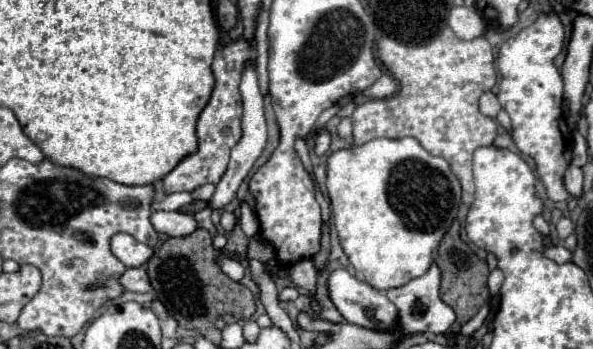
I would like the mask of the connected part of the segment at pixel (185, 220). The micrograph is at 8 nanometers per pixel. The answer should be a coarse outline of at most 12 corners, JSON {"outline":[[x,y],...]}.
{"outline":[[154,211],[150,221],[158,233],[184,237],[198,229],[182,211]]}

